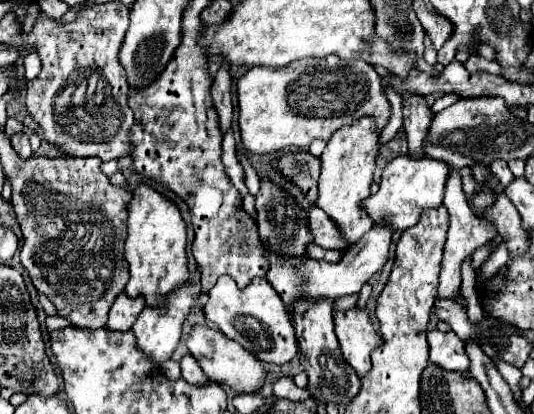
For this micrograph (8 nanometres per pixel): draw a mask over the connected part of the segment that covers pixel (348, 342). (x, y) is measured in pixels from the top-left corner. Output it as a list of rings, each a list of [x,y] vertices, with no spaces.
[[[353,307],[349,311],[335,311],[333,317],[343,357],[357,371],[357,375],[363,377],[363,373],[371,369],[371,351],[383,341],[375,333],[365,309]]]

